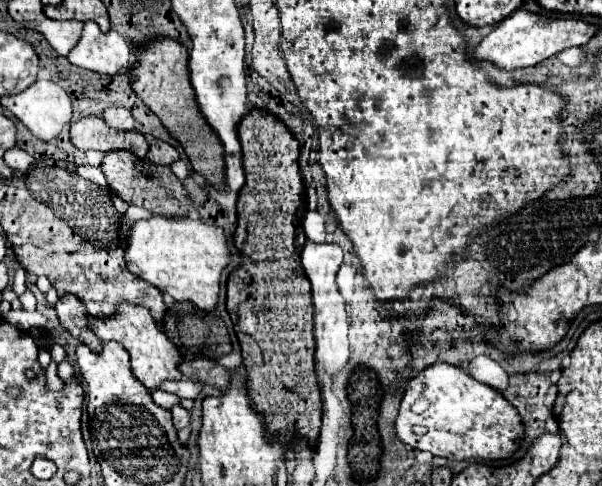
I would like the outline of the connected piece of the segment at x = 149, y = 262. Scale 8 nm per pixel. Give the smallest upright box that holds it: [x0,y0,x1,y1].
[123,214,229,312]

